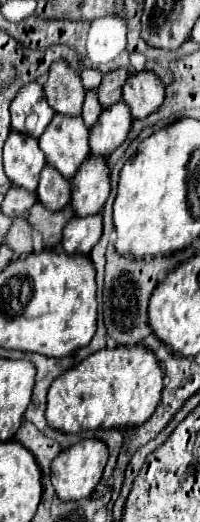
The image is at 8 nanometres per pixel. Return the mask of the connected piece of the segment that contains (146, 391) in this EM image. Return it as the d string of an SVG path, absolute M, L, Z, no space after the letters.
M142 344L132 348L98 350L52 382L46 404L48 426L70 434L98 428L140 426L160 404L164 388L162 378L164 374L158 358Z

